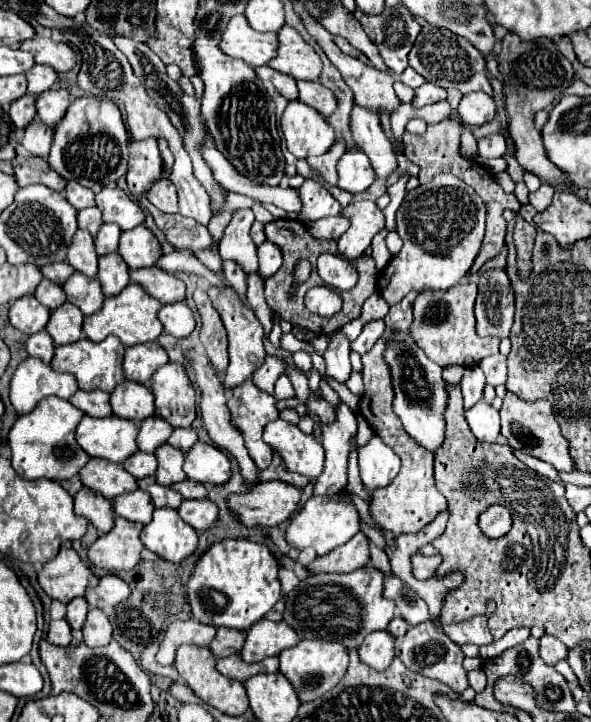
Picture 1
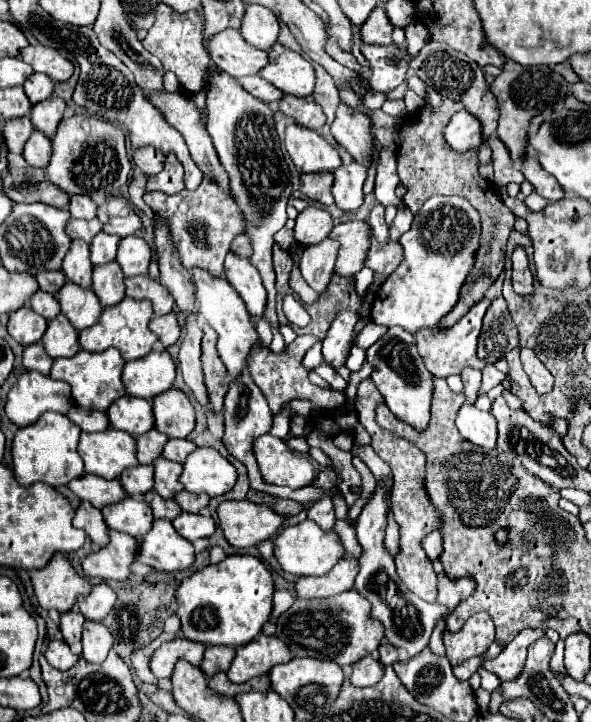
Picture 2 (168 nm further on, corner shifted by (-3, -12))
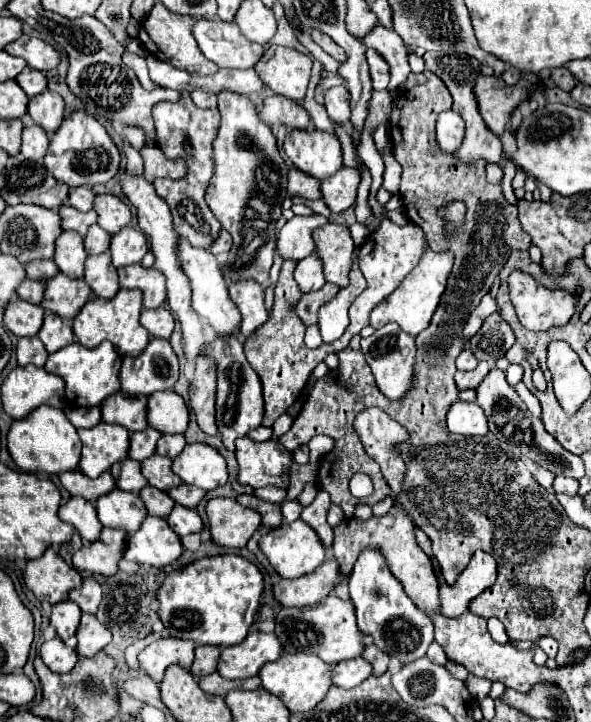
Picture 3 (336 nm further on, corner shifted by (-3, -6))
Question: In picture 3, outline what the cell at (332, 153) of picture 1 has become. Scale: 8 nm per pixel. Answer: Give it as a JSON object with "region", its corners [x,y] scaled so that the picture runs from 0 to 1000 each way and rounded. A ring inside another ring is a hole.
{"region":[[[492,233],[489,235],[489,255],[486,255],[486,266],[489,271],[509,271],[509,274],[523,274],[523,277],[540,277],[547,274],[543,269],[543,249]]]}

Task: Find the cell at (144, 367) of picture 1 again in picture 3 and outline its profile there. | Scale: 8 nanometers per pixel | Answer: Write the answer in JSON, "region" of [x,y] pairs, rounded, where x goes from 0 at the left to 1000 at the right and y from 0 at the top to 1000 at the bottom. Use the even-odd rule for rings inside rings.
{"region":[[[255,468],[232,496],[208,496],[208,507],[201,512],[205,543],[222,548],[252,548],[266,540],[293,540],[299,524],[299,490],[289,476],[272,468]]]}

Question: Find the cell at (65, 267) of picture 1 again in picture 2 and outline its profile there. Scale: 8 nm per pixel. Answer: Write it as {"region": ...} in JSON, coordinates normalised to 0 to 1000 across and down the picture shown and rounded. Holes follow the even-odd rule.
{"region":[[[96,374],[96,377],[66,377],[59,385],[66,391],[66,399],[76,402],[76,404],[86,404],[86,407],[96,407],[100,399],[113,391],[113,385],[107,382],[103,374]]]}

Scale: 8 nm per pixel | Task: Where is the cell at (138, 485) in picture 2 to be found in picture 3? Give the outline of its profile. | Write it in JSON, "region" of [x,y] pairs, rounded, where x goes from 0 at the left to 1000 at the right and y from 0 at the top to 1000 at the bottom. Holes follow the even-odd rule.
{"region":[[[222,634],[201,640],[191,648],[191,657],[195,657],[198,676],[212,681],[239,681],[239,676],[249,670],[245,659],[239,657],[239,640],[228,640]]]}

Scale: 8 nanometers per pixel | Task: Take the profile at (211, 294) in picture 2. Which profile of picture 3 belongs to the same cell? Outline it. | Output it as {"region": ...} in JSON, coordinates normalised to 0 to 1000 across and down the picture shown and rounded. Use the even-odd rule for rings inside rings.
{"region":[[[303,332],[303,357],[306,357],[306,368],[310,377],[320,382],[323,388],[323,402],[327,402],[327,427],[330,432],[347,440],[354,446],[354,452],[364,457],[364,463],[371,468],[377,465],[398,465],[404,463],[404,449],[408,449],[408,432],[398,424],[398,418],[391,416],[387,404],[384,404],[384,393],[381,385],[367,368],[364,355],[354,346],[340,346],[340,343],[327,343],[316,332]]]}

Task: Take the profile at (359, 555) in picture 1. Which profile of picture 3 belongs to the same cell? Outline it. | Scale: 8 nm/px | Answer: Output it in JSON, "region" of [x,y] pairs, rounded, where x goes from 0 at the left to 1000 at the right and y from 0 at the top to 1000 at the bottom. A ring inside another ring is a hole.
{"region":[[[557,773],[540,789],[496,803],[472,803],[462,812],[465,831],[475,839],[530,839],[557,825],[584,803],[577,784],[567,773]]]}

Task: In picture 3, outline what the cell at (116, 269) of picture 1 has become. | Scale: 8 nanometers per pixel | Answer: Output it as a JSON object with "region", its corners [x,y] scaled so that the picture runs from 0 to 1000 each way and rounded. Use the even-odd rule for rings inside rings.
{"region":[[[188,352],[151,355],[144,363],[144,391],[157,402],[164,413],[191,413],[201,402],[201,382],[195,368],[188,366]]]}

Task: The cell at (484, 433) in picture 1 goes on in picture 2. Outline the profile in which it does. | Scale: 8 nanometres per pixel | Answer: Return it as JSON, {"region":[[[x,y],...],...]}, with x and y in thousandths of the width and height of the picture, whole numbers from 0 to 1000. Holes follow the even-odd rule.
{"region":[[[783,560],[773,573],[770,590],[787,609],[794,609],[807,618],[817,618],[817,620],[838,618],[841,587],[838,587],[838,579],[831,576],[831,571],[807,568],[797,560]]]}

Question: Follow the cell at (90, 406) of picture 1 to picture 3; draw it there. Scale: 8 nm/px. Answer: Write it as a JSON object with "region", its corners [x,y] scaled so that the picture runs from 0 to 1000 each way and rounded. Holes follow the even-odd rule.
{"region":[[[113,562],[110,576],[117,579],[120,587],[127,587],[130,593],[154,593],[164,590],[171,584],[171,568],[161,565],[134,565],[134,562]]]}

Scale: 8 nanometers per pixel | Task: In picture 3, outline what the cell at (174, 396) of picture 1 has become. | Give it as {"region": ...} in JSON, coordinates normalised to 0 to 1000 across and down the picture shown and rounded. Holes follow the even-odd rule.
{"region":[[[266,543],[252,548],[249,582],[272,601],[310,601],[316,596],[320,568],[299,543]]]}

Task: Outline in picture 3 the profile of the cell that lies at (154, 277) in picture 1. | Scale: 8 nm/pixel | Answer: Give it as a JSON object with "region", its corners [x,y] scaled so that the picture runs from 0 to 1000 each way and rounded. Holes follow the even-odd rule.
{"region":[[[222,366],[201,371],[198,377],[205,399],[235,399],[242,404],[245,427],[269,427],[279,421],[283,413],[279,385],[262,371],[242,371],[239,366]]]}

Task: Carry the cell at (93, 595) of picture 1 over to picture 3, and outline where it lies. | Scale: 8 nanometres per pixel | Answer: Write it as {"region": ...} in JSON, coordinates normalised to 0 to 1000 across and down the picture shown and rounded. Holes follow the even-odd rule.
{"region":[[[144,801],[140,812],[134,817],[120,817],[117,828],[134,837],[134,842],[147,850],[161,850],[171,831],[174,831],[174,817],[171,809],[161,801]]]}

